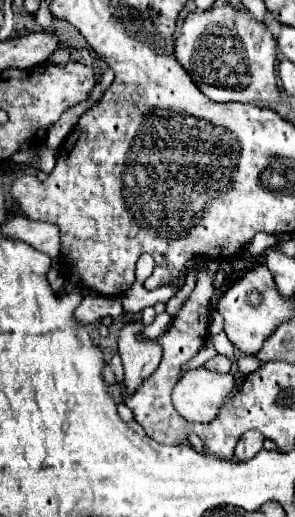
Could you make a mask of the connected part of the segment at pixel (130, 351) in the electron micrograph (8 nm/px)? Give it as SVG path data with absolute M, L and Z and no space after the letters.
M130 322L120 330L118 354L122 358L126 372L122 384L122 398L132 394L140 386L140 382L146 380L156 370L162 358L160 344L156 340L138 342L136 332L138 332L138 322Z

